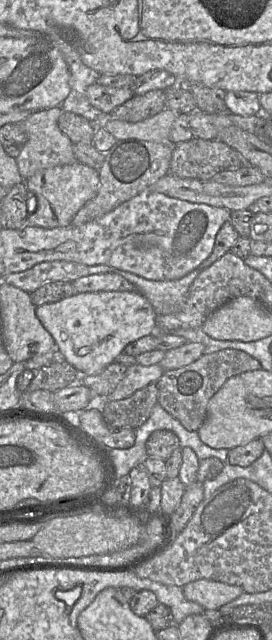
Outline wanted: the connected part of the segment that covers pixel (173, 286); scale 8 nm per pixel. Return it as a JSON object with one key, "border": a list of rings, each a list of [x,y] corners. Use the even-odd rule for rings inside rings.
{"border":[[[198,266],[195,270],[191,271],[189,274],[180,279],[163,280],[163,281],[148,280],[141,276],[135,275],[131,272],[123,271],[115,267],[114,267],[114,273],[121,275],[126,280],[131,282],[137,288],[138,292],[143,294],[149,300],[149,302],[152,304],[155,310],[156,315],[162,315],[162,314],[169,314],[175,311],[175,301],[182,298],[188,293],[196,277],[205,269],[206,267],[199,272],[199,266]]]}

